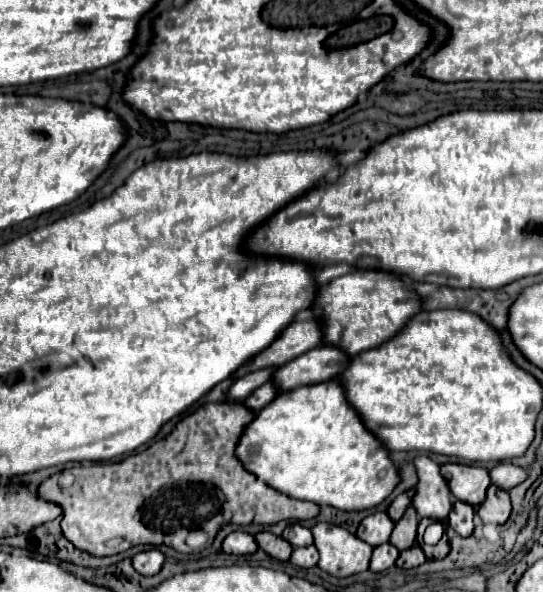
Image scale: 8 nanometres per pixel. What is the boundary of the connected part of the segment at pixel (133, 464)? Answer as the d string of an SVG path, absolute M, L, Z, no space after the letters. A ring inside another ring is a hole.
M240 400L204 404L178 422L168 438L154 442L144 452L122 462L74 466L76 480L72 486L60 488L54 474L38 486L38 494L44 500L62 504L64 536L94 556L118 554L136 544L166 544L176 552L196 554L202 548L190 548L186 538L194 530L204 530L212 520L224 524L276 524L288 518L316 518L318 504L274 492L236 458L234 450L252 420L254 412Z

